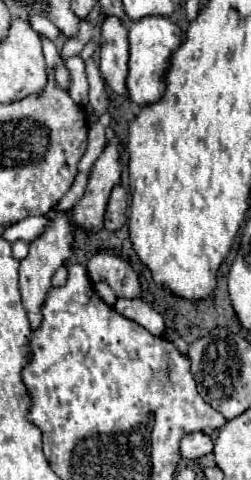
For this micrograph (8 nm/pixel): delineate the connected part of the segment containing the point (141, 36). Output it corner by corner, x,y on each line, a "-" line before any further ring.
143,17
129,25
129,75
127,89
129,99
137,105
149,105
159,101
165,85
163,73
167,71
171,53
181,45
181,29
169,17

